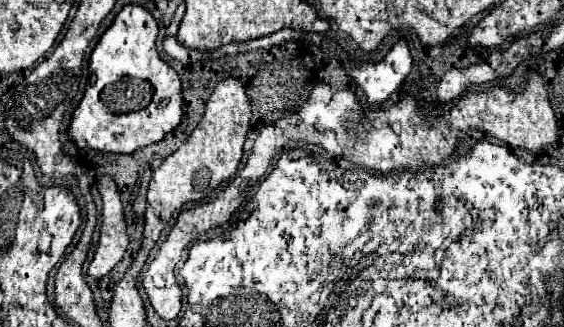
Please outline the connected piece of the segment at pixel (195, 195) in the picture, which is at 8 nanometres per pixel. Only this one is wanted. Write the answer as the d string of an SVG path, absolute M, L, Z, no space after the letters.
M226 78L218 82L206 104L206 114L200 124L194 128L188 140L162 162L162 166L152 176L148 188L144 242L140 250L142 256L148 256L160 232L166 228L176 210L210 200L210 194L214 194L218 186L236 172L242 158L242 146L246 140L250 118L250 100L244 92L244 84L238 78Z

